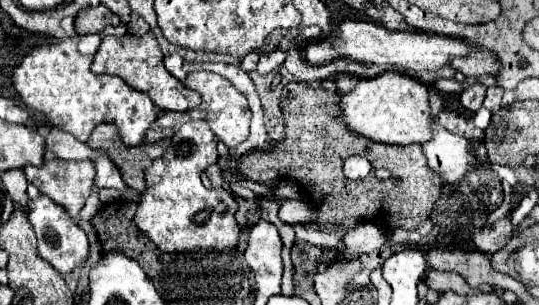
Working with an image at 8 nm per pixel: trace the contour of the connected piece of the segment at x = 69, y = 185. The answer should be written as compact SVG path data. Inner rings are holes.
M59 158L41 166L27 166L25 176L57 204L65 206L71 218L77 218L95 184L95 164L91 160L63 162Z

